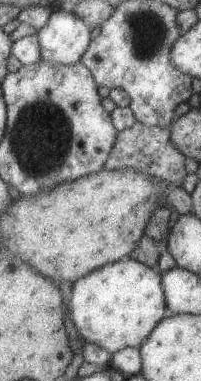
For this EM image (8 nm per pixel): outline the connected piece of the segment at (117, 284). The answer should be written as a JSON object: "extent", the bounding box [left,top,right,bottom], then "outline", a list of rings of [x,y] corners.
{"extent":[66,257,173,355],"outline":[[[129,257],[115,263],[108,263],[76,281],[66,307],[68,307],[70,321],[76,326],[79,336],[86,342],[100,345],[111,355],[125,348],[139,349],[142,343],[148,339],[148,335],[154,331],[156,325],[162,319],[173,315],[173,312],[166,306],[162,274]]]}

